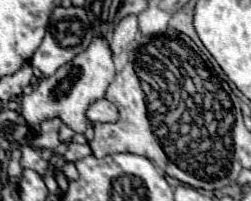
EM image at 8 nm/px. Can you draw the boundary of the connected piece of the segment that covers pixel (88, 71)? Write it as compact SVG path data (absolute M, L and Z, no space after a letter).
M96 37L88 45L88 49L76 55L76 59L72 59L72 63L66 63L64 67L60 67L56 75L44 77L32 93L22 97L20 115L26 119L28 125L38 125L40 121L48 117L60 117L62 123L72 127L76 133L84 133L86 131L86 115L84 115L86 107L92 101L104 97L104 91L112 83L112 79L114 79L114 61L112 61L110 45L106 37Z

